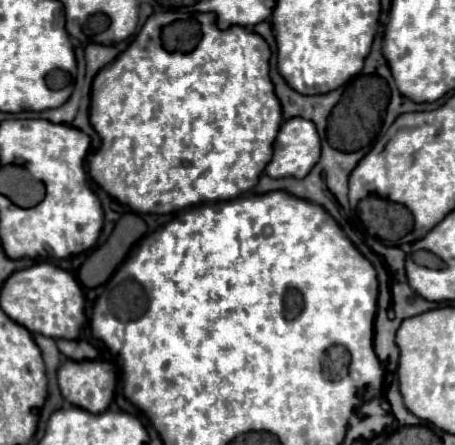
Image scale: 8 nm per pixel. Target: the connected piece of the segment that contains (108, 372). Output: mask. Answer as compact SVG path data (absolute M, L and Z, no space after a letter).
M65 360L57 370L57 380L63 398L73 406L87 408L87 412L105 412L115 392L115 366L103 360Z

